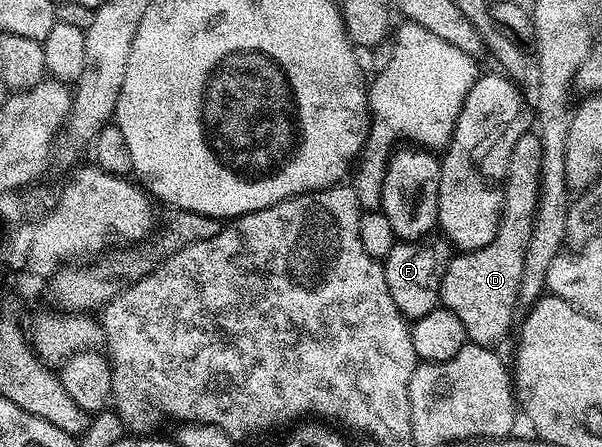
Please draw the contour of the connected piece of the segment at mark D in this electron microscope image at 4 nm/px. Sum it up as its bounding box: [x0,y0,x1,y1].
[440,132,542,347]

